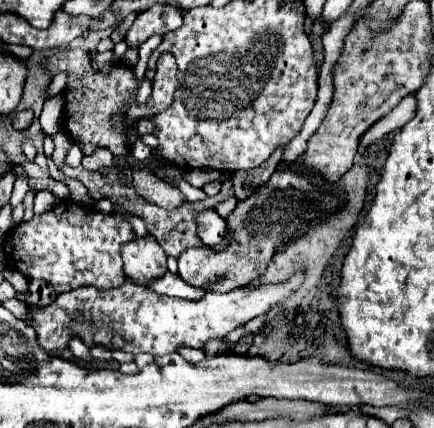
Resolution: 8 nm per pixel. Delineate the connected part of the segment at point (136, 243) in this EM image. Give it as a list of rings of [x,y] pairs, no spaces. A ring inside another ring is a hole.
[[[153,235],[135,237],[125,243],[125,247],[121,247],[121,257],[127,279],[137,285],[145,285],[167,271],[167,255]]]

